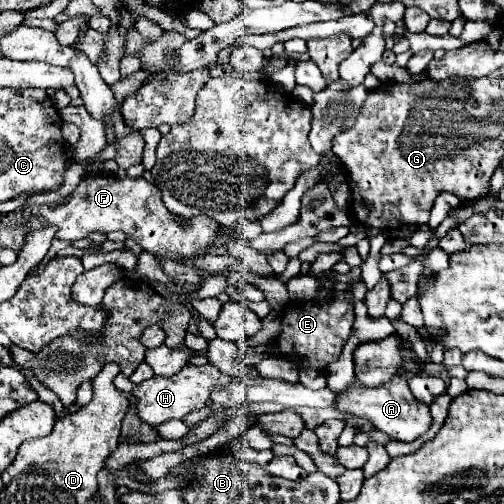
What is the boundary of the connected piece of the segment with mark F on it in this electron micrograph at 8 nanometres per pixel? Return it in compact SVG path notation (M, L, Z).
M88 175L80 181L80 185L74 189L70 201L62 207L50 209L48 205L34 207L30 215L38 215L48 223L56 223L58 239L84 239L86 233L92 231L116 231L122 229L130 239L134 239L144 251L152 255L160 255L160 265L166 275L172 275L176 279L184 279L188 283L200 283L200 275L204 275L202 269L182 265L182 257L194 257L204 255L206 247L212 247L216 235L218 235L218 223L210 219L208 215L200 215L190 219L190 225L184 227L178 223L178 217L172 215L164 203L162 195L156 185L148 183L144 177L140 179L118 179L118 177L106 177L106 175Z

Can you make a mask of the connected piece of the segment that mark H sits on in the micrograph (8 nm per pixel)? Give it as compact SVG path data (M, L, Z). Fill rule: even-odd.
M186 365L182 371L178 371L172 377L152 377L140 385L132 385L132 381L128 377L124 377L122 373L114 379L116 387L124 393L132 393L138 399L138 417L148 423L158 427L160 423L168 421L168 419L182 419L184 415L196 411L196 409L204 409L210 405L210 391L216 385L226 385L228 381L232 381L230 375L224 375L222 371L216 371L216 367L202 365Z

